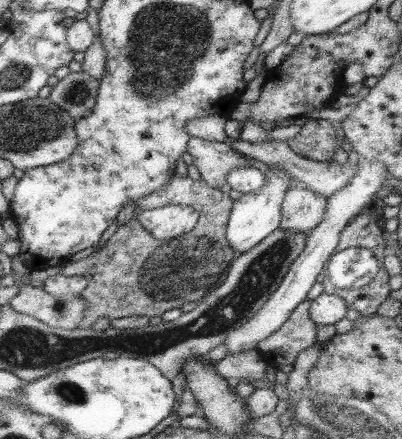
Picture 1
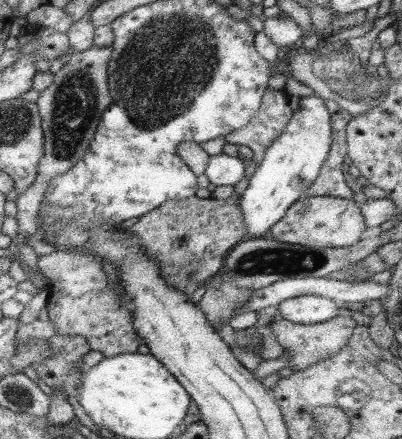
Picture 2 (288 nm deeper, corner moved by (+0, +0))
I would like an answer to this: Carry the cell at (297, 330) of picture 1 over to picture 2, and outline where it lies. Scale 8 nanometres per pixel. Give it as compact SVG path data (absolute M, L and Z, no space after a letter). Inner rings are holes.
M341 312L337 318L331 318L321 324L295 324L295 322L289 322L281 316L273 318L273 322L269 322L269 330L275 336L275 340L281 344L283 356L287 360L285 368L289 368L291 372L301 372L301 370L309 368L311 364L331 358L331 354L341 352L341 348L347 344L347 340L351 338L355 328L357 326L351 320L349 312Z

